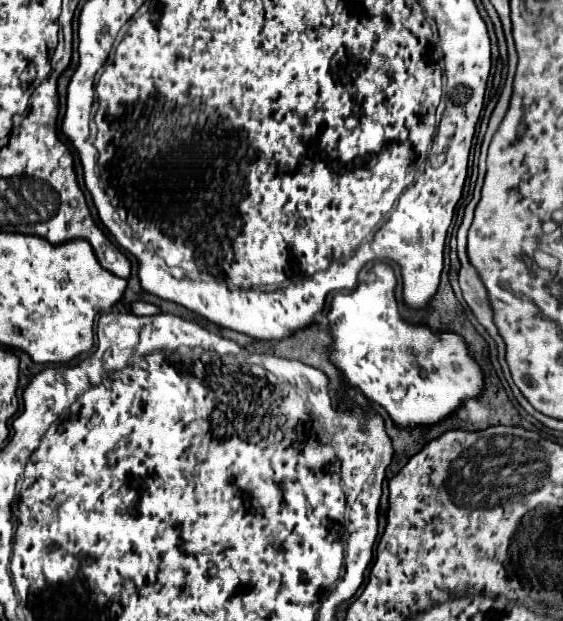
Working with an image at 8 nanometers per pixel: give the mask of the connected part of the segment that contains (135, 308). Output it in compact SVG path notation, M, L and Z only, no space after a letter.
M134 302L132 304L132 312L136 316L154 316L154 314L160 312L160 308L154 306L154 304L148 304L148 302Z

